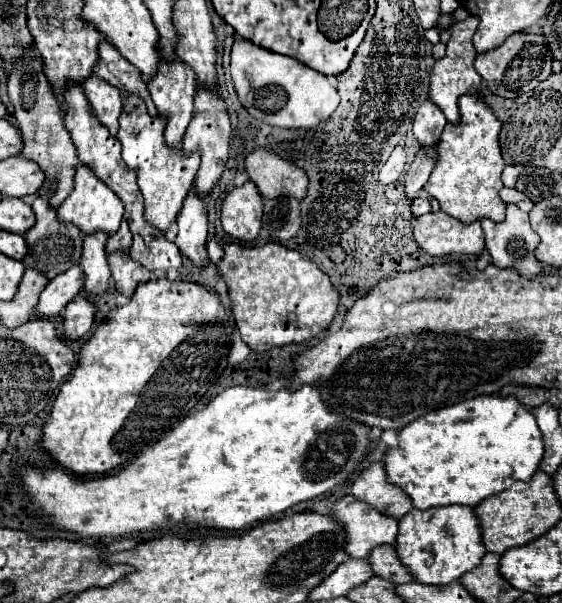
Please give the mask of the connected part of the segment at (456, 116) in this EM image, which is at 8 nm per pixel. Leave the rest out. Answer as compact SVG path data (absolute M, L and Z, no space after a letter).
M470 16L462 22L456 22L450 32L450 40L446 44L446 56L442 60L436 60L432 74L430 74L430 92L428 98L446 114L450 124L460 124L460 112L458 112L458 98L462 94L474 94L480 88L480 74L474 70L474 58L476 50L472 44L472 36L478 28L478 18Z

